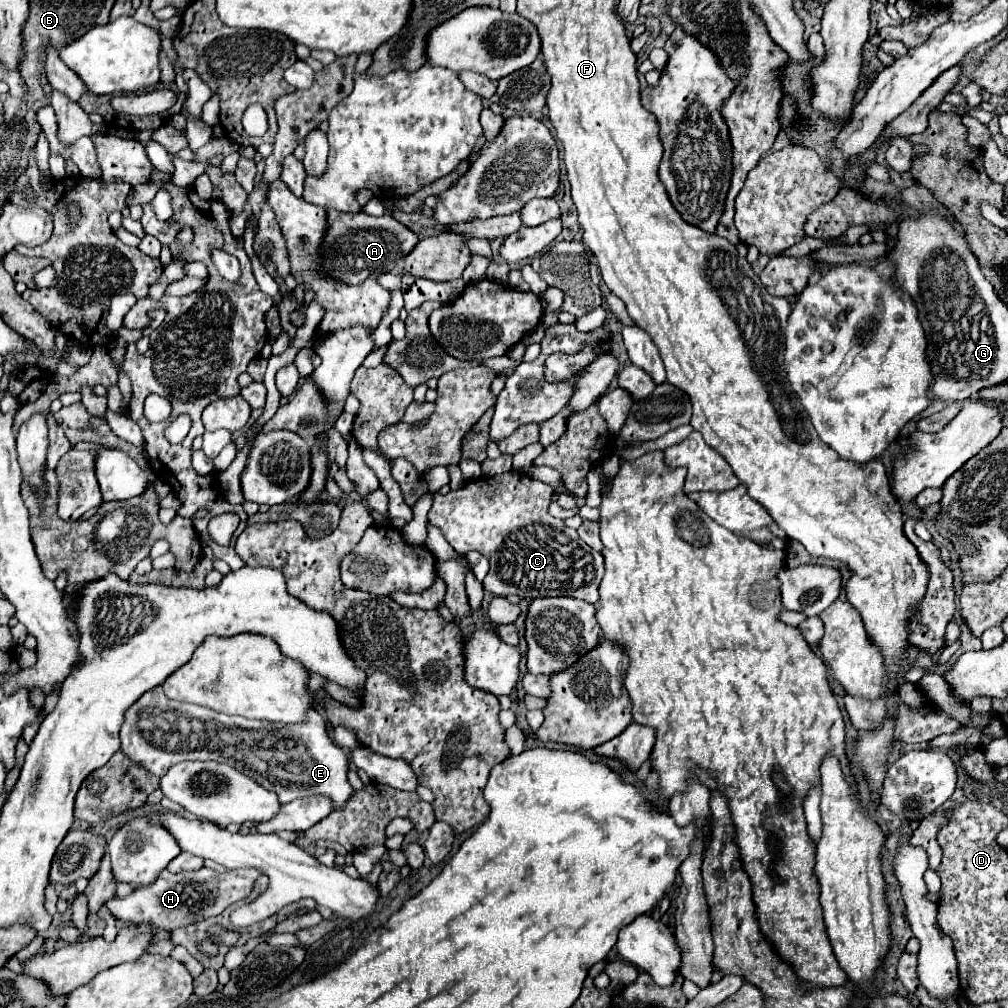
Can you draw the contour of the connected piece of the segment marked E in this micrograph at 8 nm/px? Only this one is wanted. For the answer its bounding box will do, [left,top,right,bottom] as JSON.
[121,686,353,808]

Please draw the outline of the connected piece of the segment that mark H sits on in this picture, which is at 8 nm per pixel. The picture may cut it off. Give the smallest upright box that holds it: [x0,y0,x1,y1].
[107,868,261,932]

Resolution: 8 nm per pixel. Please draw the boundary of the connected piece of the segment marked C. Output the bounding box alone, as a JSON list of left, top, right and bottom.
[429,470,605,604]

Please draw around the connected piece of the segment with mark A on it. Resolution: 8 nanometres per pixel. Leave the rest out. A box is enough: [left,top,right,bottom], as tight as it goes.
[323,210,419,284]

